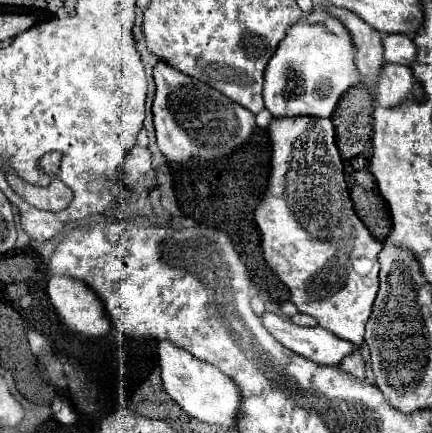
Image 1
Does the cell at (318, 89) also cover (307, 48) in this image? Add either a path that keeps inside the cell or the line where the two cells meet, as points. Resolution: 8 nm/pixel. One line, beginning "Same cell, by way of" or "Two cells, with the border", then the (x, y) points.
Same cell, by way of (310, 69)

